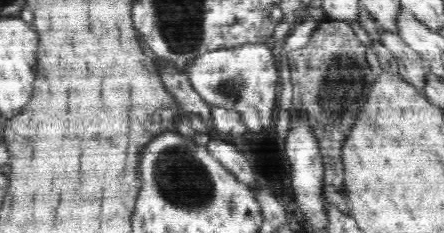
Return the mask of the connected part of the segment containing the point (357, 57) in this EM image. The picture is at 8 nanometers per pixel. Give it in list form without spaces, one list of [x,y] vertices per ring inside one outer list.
[[[325,19],[313,32],[303,48],[288,54],[293,86],[292,107],[295,111],[305,111],[311,131],[319,143],[324,166],[324,196],[345,215],[351,209],[345,197],[344,164],[342,161],[343,141],[347,138],[357,108],[361,108],[367,100],[369,88],[378,77],[368,65],[367,47],[357,39],[355,31],[348,21]]]

